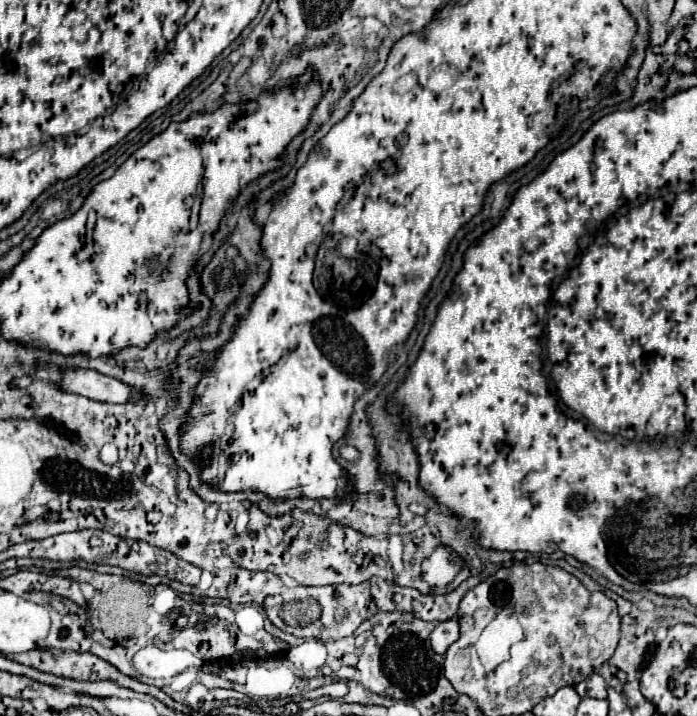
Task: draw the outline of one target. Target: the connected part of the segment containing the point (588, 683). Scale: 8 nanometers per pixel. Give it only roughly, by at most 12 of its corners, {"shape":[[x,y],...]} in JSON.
{"shape":[[599,673],[583,679],[579,697],[607,699],[607,685]]}

